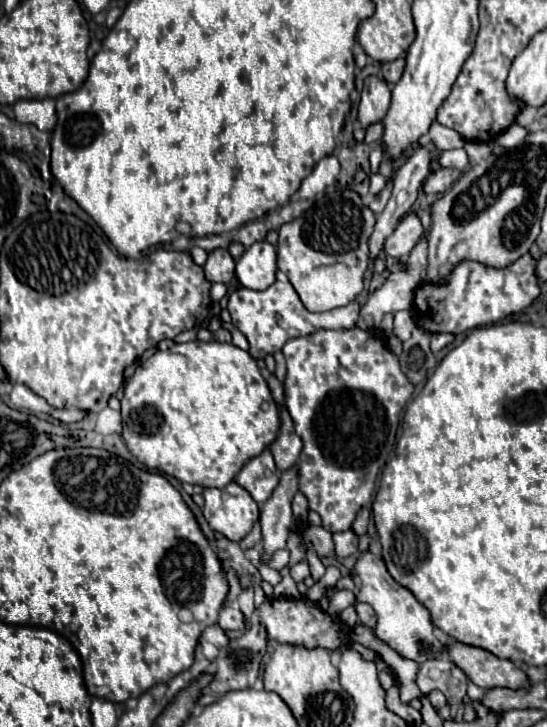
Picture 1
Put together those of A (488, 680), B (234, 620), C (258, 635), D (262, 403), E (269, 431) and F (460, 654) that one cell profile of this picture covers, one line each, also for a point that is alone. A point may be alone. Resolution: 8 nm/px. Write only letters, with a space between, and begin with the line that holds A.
A F
B
C
D E

